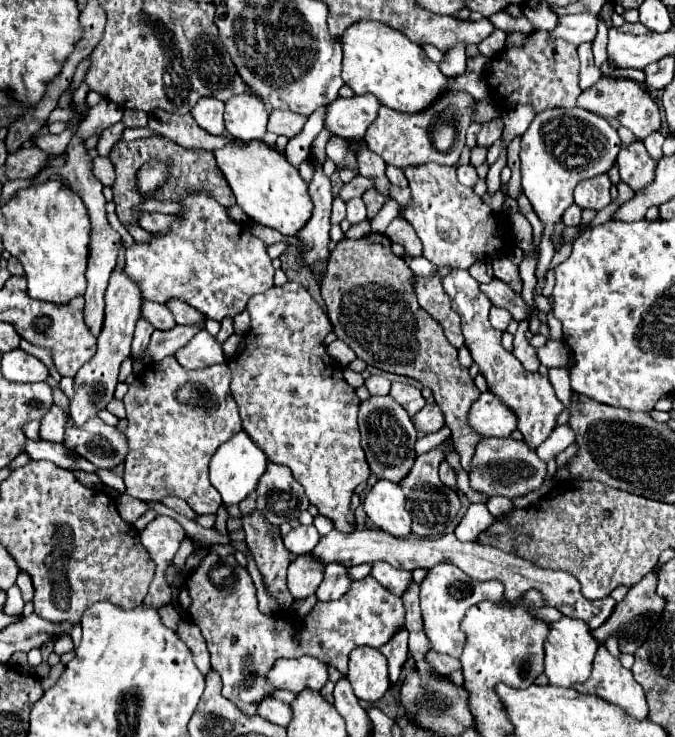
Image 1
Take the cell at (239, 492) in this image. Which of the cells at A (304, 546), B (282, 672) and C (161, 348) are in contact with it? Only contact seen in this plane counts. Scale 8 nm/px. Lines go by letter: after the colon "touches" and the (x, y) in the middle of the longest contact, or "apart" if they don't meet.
A: apart
B: apart
C: apart

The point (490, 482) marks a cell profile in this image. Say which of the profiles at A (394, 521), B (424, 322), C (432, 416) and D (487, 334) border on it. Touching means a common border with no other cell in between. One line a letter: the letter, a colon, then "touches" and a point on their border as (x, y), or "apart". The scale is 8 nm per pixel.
A: apart
B: touches (474, 454)
C: apart
D: touches (529, 445)

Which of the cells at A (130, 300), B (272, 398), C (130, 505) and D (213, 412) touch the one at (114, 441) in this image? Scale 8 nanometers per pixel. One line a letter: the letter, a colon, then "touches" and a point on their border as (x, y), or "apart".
A: touches (80, 424)
B: apart
C: apart
D: touches (127, 447)

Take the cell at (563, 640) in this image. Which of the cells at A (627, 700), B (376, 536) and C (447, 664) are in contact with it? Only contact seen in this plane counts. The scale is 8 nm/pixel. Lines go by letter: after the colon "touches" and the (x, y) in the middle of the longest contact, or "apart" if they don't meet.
A: touches (590, 670)
B: touches (579, 619)
C: apart

